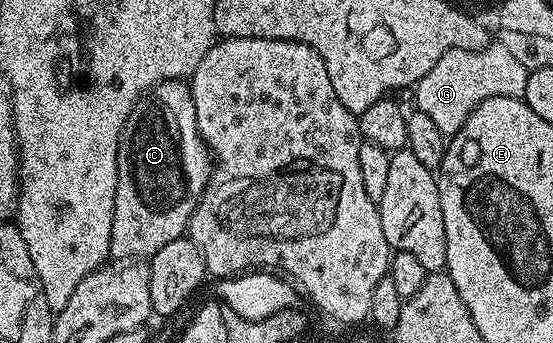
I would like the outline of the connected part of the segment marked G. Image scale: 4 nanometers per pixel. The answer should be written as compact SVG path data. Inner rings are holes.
M492 41L477 51L454 48L437 60L425 77L415 85L416 109L432 119L433 124L450 138L459 132L469 114L485 98L517 97L522 99L530 69L505 44Z

